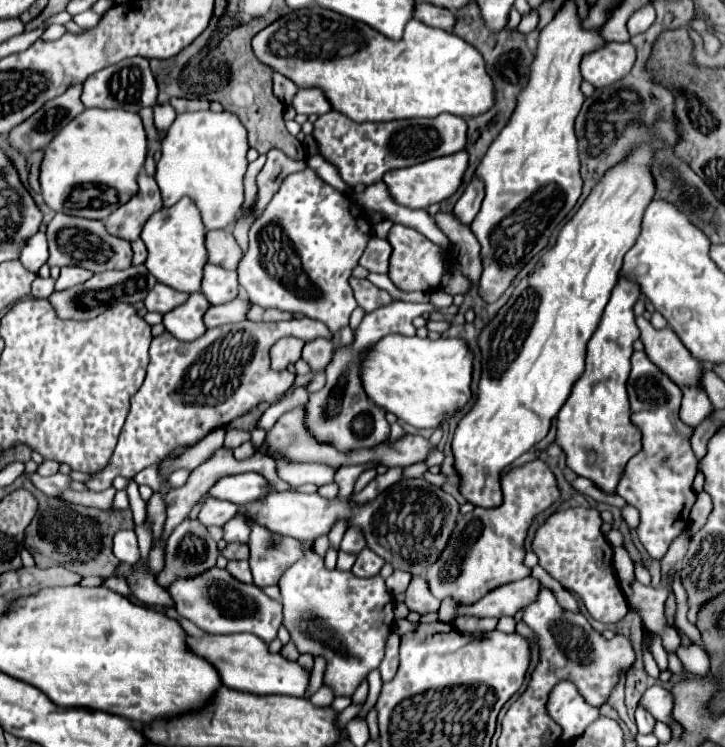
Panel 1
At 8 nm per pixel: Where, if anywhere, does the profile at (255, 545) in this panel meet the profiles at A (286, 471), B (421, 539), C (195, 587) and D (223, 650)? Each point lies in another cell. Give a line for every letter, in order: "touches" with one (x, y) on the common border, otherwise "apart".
A: apart
B: touches (276, 531)
C: touches (257, 584)
D: apart

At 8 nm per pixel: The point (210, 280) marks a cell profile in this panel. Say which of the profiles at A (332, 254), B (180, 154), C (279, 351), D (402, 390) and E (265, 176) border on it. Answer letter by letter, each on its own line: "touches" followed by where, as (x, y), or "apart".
A: touches (238, 277)
B: apart
C: apart
D: apart
E: apart

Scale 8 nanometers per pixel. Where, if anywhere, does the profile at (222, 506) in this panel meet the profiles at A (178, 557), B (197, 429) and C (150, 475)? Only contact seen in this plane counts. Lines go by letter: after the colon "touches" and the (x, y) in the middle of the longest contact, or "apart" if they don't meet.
A: touches (202, 522)
B: apart
C: apart

